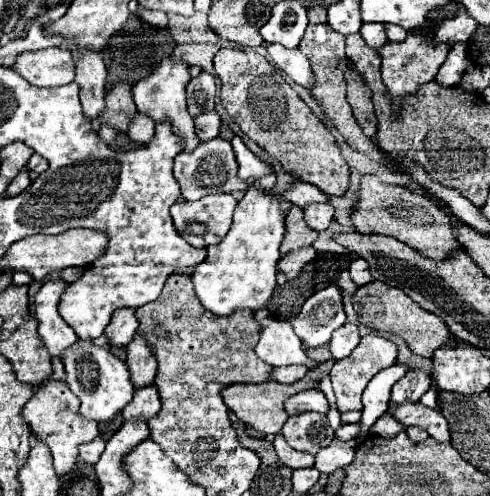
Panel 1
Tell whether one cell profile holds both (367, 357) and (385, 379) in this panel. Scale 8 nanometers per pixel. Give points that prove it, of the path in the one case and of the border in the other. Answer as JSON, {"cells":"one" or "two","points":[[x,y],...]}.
{"cells":"two","points":[[361,411],[363,408],[361,397],[368,382],[380,370],[385,370],[397,363]]}

